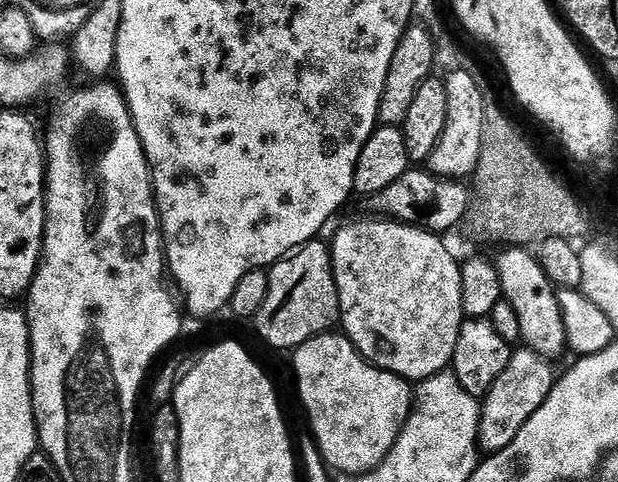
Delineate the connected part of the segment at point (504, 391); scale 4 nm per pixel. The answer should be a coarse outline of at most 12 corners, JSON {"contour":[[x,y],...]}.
{"contour":[[513,351],[480,409],[480,446],[501,452],[556,385],[553,361]]}

